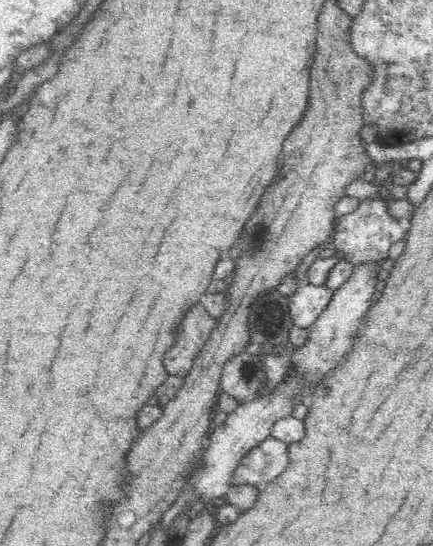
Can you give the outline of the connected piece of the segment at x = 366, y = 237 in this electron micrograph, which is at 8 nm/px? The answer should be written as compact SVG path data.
M360 201L356 210L335 218L329 245L336 250L337 255L354 265L387 259L392 244L404 239L407 233L398 220L388 214L387 209L388 203L385 201Z

